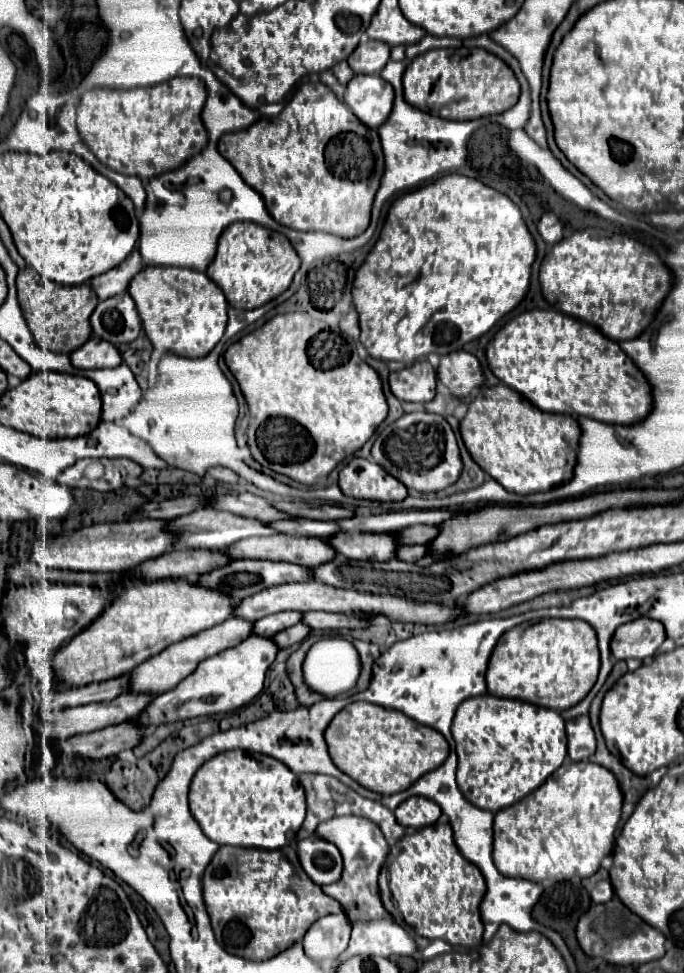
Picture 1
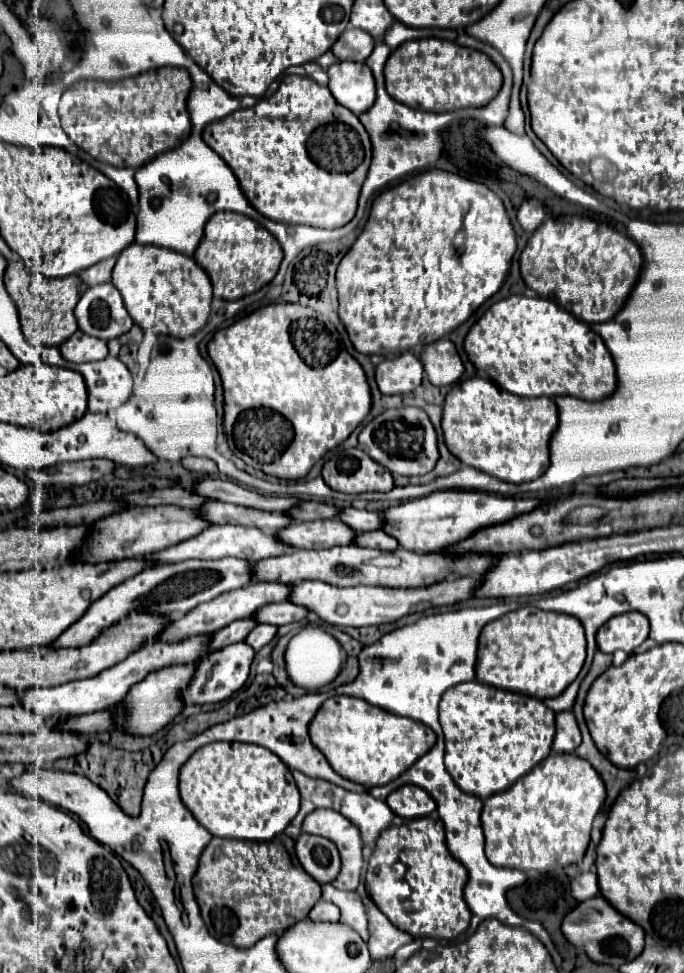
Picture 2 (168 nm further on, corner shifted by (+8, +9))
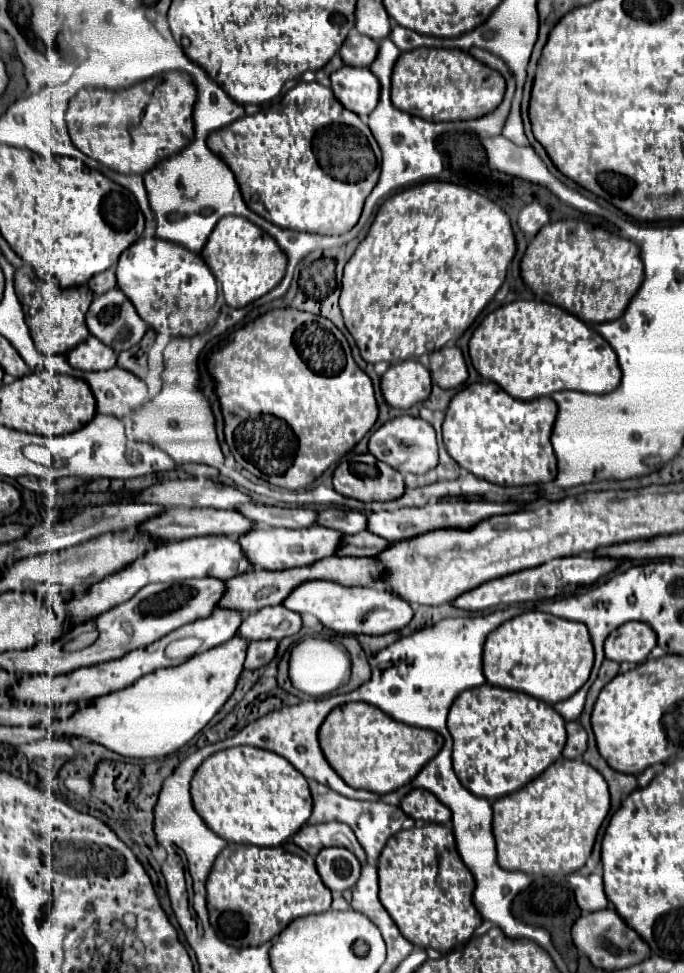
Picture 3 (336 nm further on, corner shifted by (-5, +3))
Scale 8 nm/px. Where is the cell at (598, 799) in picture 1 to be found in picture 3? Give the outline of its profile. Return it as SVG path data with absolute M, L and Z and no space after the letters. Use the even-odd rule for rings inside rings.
M558 758L554 764L550 764L538 778L528 782L524 788L492 802L492 810L494 810L492 834L496 840L500 868L544 876L560 871L576 872L578 868L584 866L586 858L590 856L598 828L602 826L608 814L608 808L610 808L610 794L608 794L608 784L602 778L602 774L586 762Z

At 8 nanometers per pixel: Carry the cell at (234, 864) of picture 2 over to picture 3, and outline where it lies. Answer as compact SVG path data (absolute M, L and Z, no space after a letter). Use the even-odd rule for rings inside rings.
M292 842L276 848L228 844L212 866L206 890L210 924L222 942L238 948L270 942L294 918L326 912L332 904L332 892L322 884L314 858Z

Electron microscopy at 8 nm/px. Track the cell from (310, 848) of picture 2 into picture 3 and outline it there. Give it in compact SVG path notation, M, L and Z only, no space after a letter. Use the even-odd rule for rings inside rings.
M324 848L316 856L316 868L322 882L336 894L352 888L360 878L360 862L346 848Z

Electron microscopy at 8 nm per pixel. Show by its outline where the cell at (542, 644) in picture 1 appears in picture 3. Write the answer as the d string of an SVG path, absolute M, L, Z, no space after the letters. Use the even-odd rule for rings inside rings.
M526 612L500 624L484 644L484 676L500 688L522 690L538 700L556 704L578 692L590 676L594 648L582 622L562 620L546 612Z

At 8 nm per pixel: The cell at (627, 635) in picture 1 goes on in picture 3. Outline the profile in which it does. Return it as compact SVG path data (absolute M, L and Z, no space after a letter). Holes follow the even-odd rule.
M626 622L616 628L604 642L608 660L614 662L644 662L656 646L654 630L642 622Z

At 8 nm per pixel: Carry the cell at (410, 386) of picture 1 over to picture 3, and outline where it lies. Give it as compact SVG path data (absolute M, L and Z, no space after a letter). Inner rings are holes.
M418 360L390 366L380 378L380 390L386 404L400 410L424 402L430 396L430 388L430 372Z

